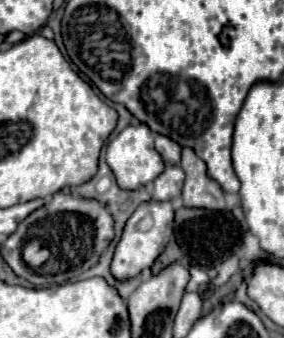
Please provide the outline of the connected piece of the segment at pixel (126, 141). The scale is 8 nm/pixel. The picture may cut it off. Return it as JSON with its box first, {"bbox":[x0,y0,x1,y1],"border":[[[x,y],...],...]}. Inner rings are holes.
{"bbox":[107,123,165,191],"border":[[[133,123],[129,127],[125,127],[109,145],[107,145],[107,163],[117,179],[117,185],[123,191],[135,191],[139,187],[149,185],[151,181],[155,181],[155,177],[159,177],[159,173],[163,173],[165,163],[161,159],[161,155],[155,151],[155,137],[153,133],[147,129],[147,125],[141,123]]]}

